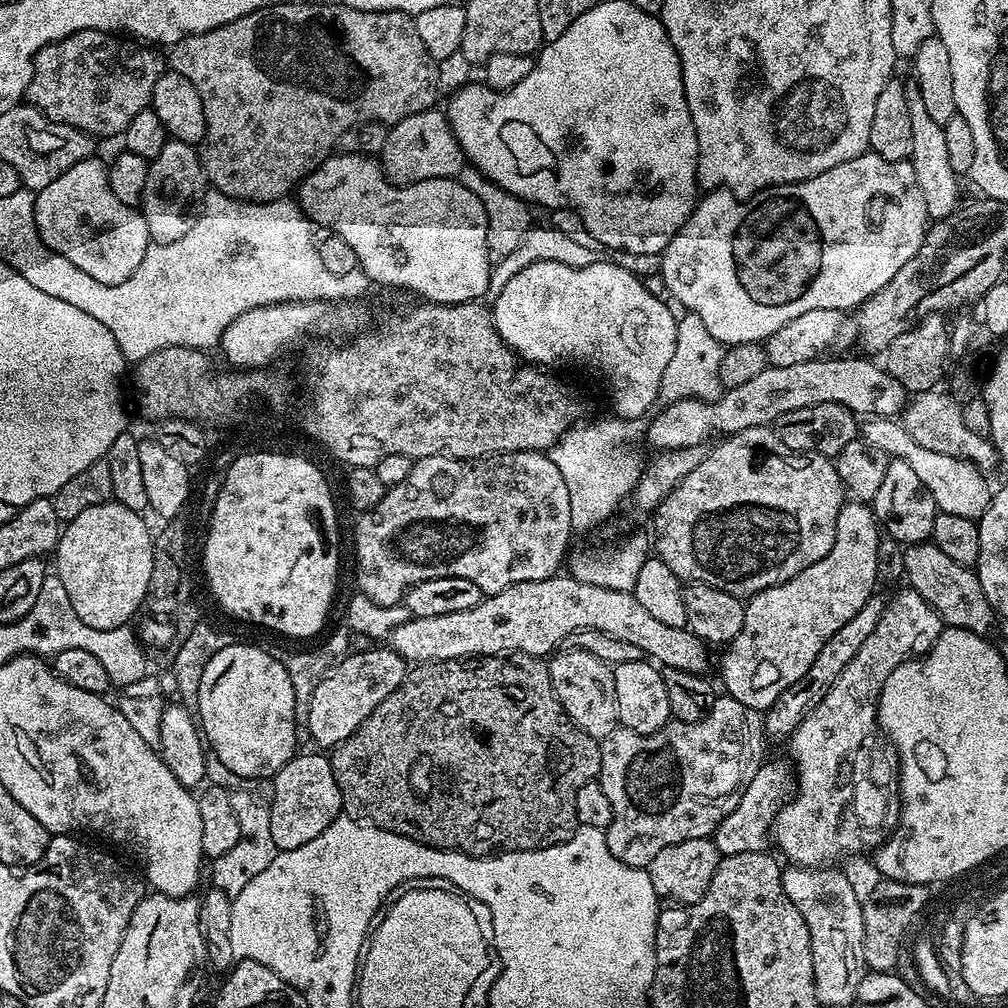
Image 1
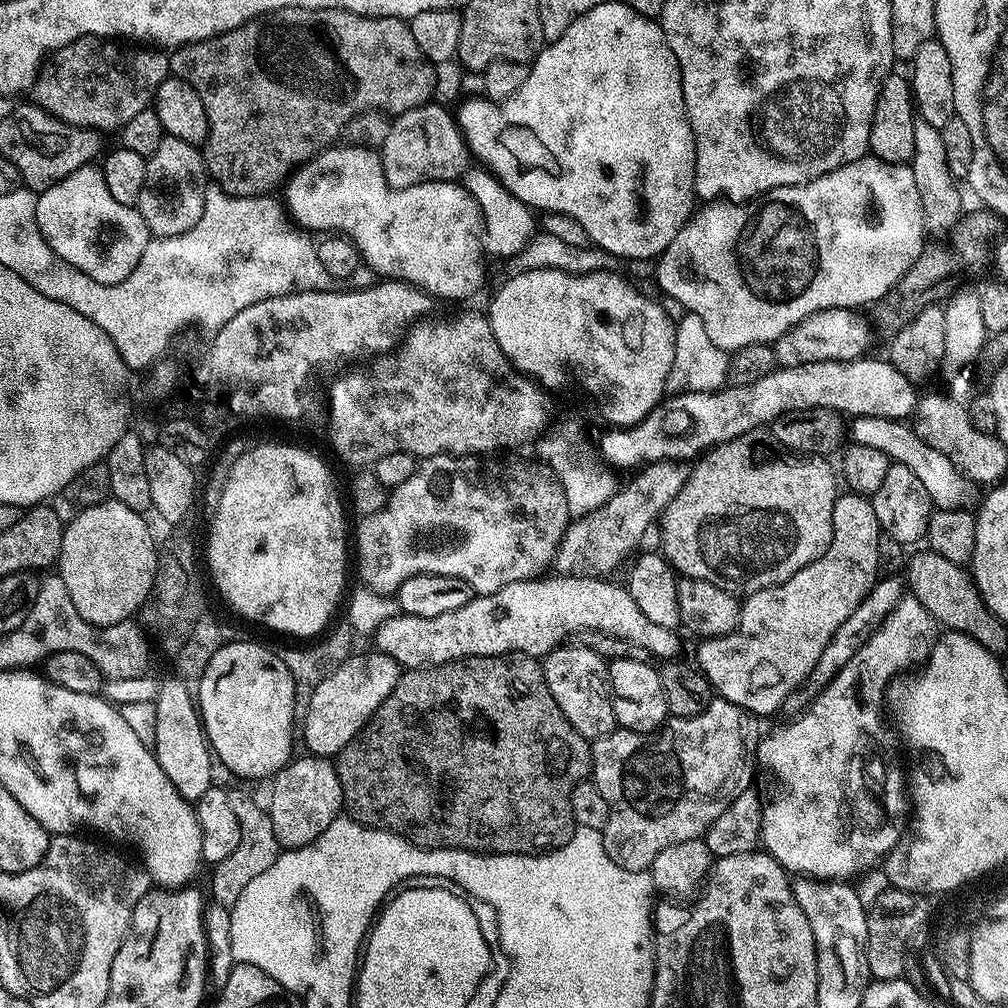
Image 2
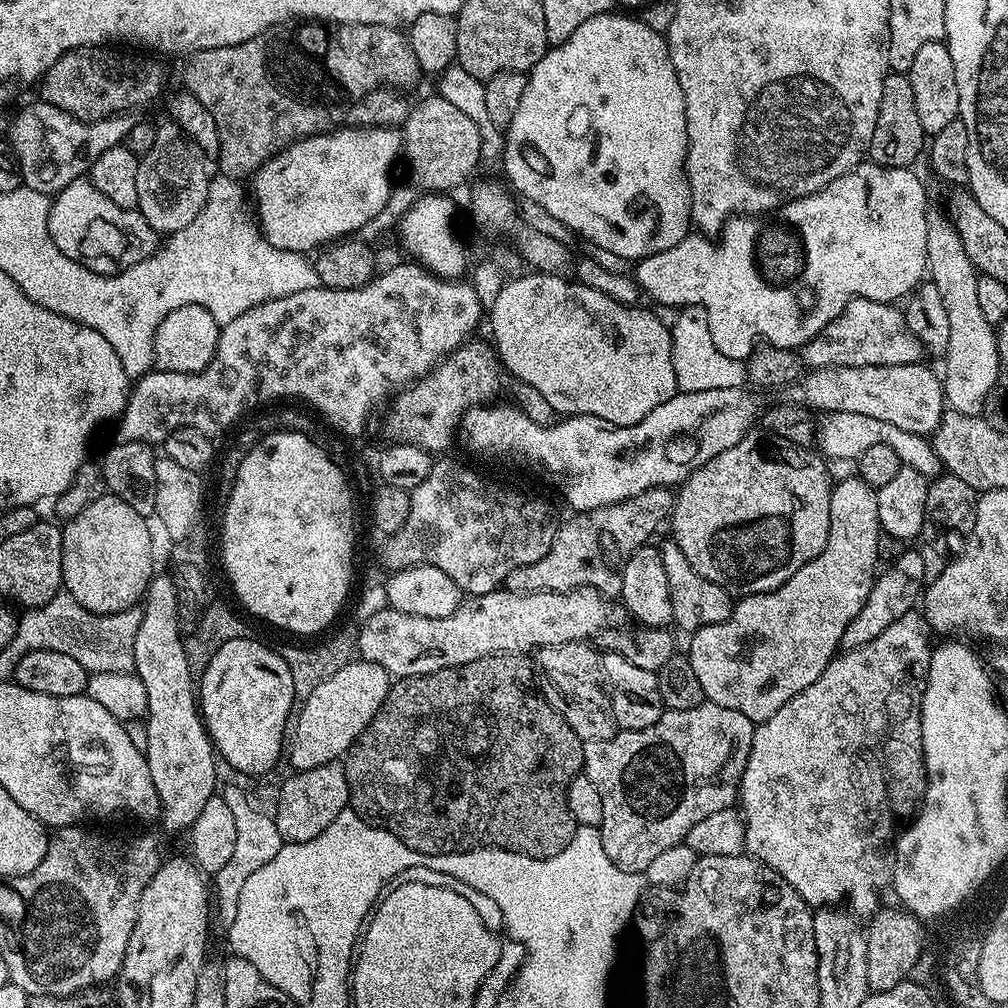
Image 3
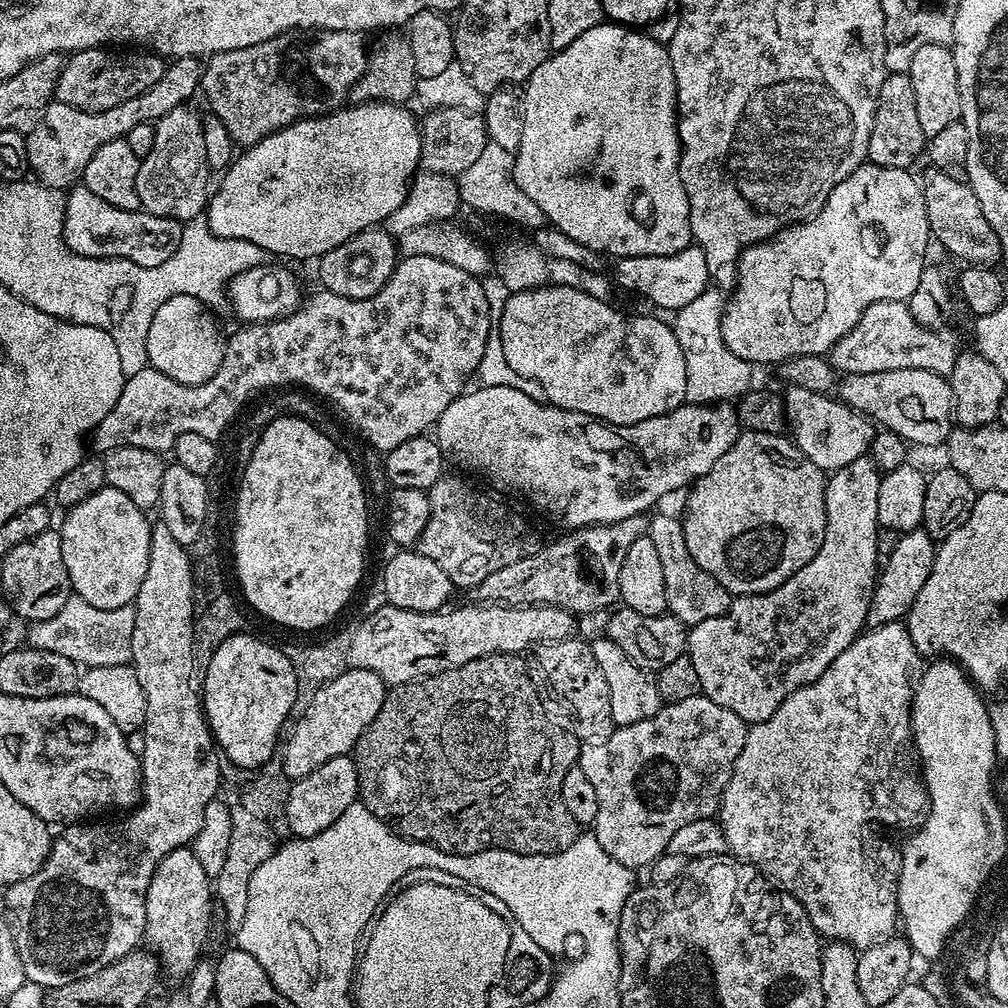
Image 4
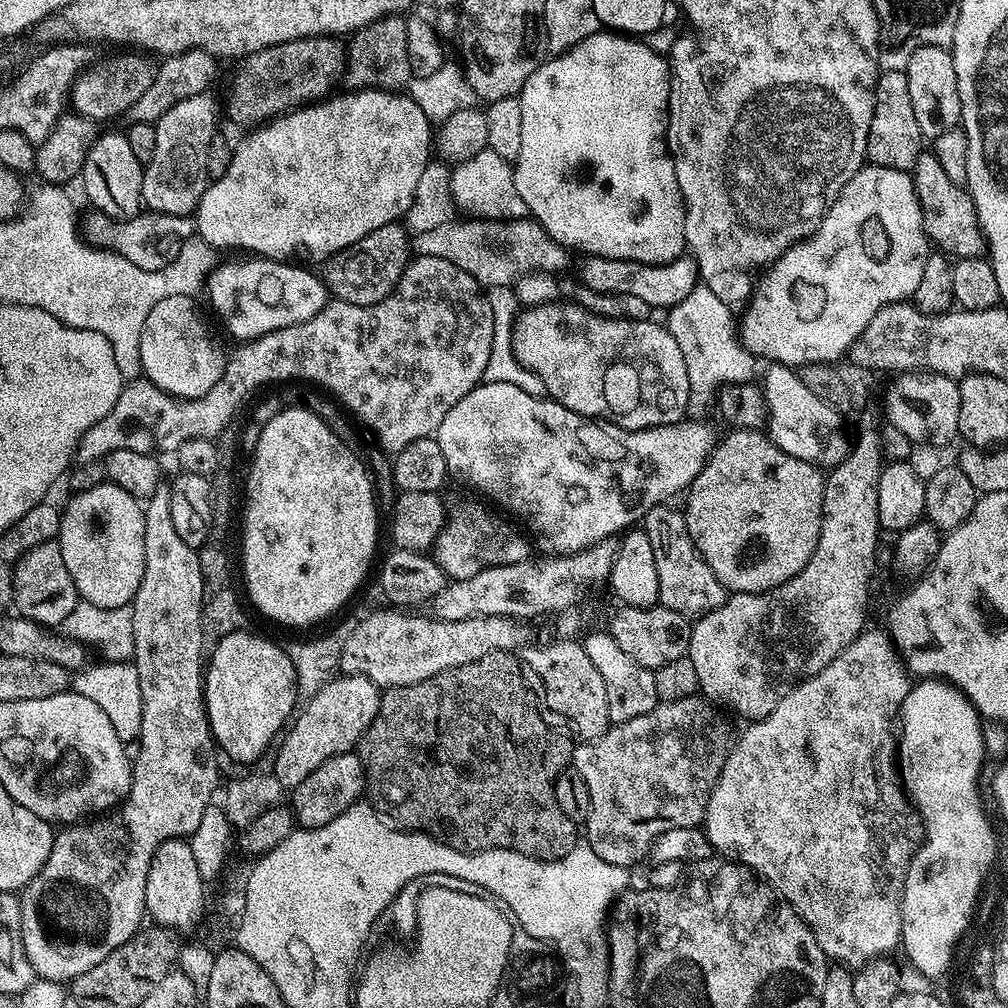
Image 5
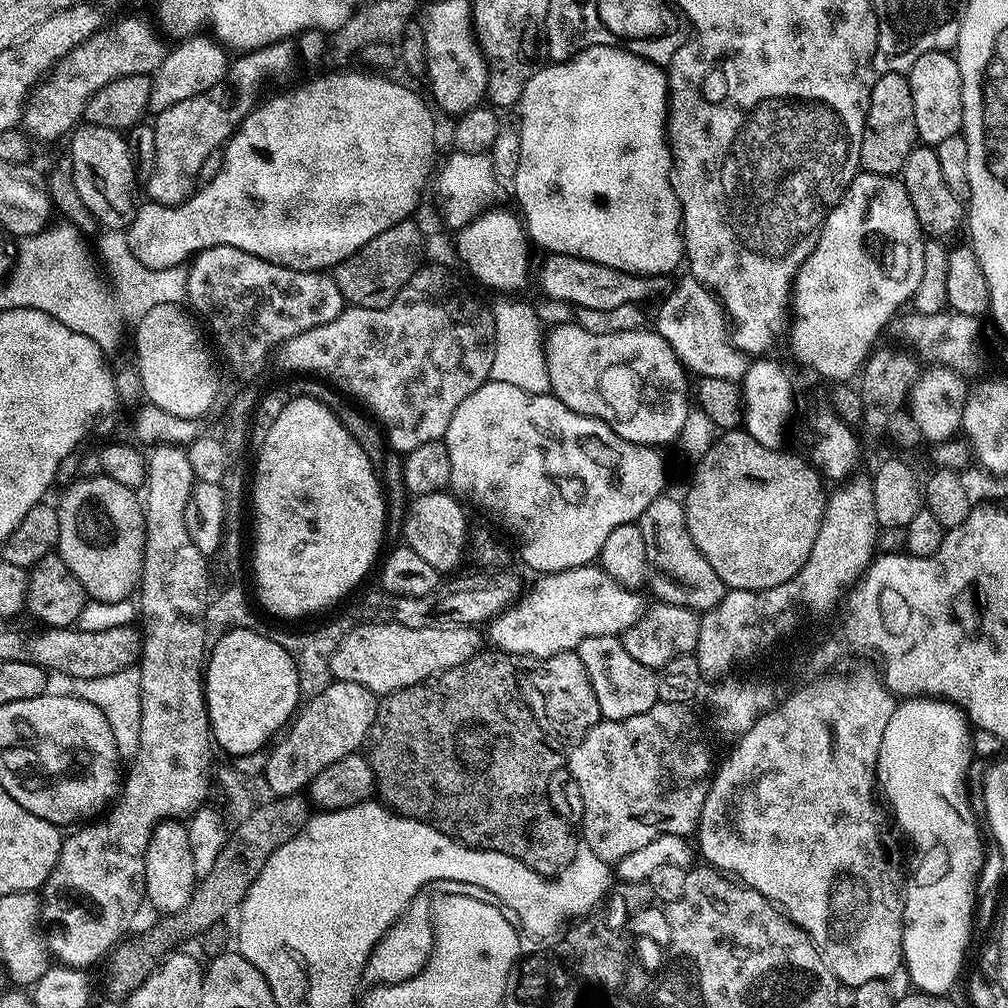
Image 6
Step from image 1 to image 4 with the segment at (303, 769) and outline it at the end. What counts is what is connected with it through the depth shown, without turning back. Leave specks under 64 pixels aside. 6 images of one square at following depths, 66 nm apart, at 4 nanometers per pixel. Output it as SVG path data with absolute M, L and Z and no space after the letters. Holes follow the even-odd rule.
M351 755L330 758L330 762L322 762L318 770L310 770L310 774L302 779L291 781L291 788L282 807L282 819L288 823L293 837L305 840L314 834L322 834L326 826L338 822L348 807L357 803L359 791L358 770Z

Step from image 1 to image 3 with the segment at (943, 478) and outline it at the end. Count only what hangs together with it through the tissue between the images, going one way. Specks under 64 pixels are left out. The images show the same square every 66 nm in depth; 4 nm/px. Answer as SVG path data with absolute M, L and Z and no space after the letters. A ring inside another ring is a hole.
M825 412L814 428L814 444L821 457L832 460L859 461L862 450L869 446L891 446L900 459L901 465L918 470L918 474L935 478L941 475L942 465L938 454L932 448L927 436L910 434L910 430L901 430L894 422L882 422L879 418L870 418L867 414L846 414L845 412Z

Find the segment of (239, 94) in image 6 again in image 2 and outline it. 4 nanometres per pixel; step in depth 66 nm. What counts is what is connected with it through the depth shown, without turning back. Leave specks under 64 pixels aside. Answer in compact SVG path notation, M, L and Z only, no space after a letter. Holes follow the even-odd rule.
M166 134L161 138L161 142L152 156L147 157L147 161L146 182L142 182L142 194L138 194L138 202L135 207L142 214L149 233L153 237L173 236L190 230L190 226L194 226L194 222L198 222L198 218L202 218L204 199L210 187L208 165L204 162L203 151L195 144L182 142L182 138L174 138Z

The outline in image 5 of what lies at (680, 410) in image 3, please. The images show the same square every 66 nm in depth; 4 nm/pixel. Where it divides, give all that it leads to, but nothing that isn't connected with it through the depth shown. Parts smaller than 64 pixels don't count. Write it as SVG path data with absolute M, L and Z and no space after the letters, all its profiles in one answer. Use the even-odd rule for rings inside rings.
M482 382L462 402L458 402L450 409L450 414L442 418L442 426L438 426L435 437L438 446L442 446L442 454L446 458L446 466L453 477L465 480L472 488L477 488L484 496L489 496L493 500L493 505L501 504L505 508L505 513L513 512L516 516L521 516L528 523L527 531L534 537L534 544L541 549L544 554L555 554L557 556L569 556L571 552L581 552L583 548L588 548L591 544L597 544L603 540L615 537L633 526L639 525L643 521L644 515L654 506L671 501L671 496L676 496L691 488L694 478L702 470L702 466L708 460L708 455L712 453L714 439L712 440L712 428L708 424L699 424L696 420L685 418L677 424L667 424L657 428L643 428L637 432L631 432L625 428L620 428L617 424L609 424L602 420L597 420L591 416L579 416L574 410L556 403L551 398L537 398L526 394L526 390L518 390L518 386L510 386L510 382L494 382L489 384Z

